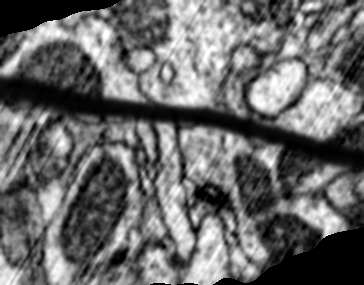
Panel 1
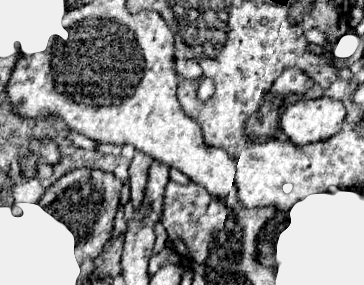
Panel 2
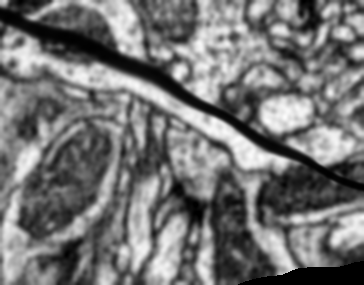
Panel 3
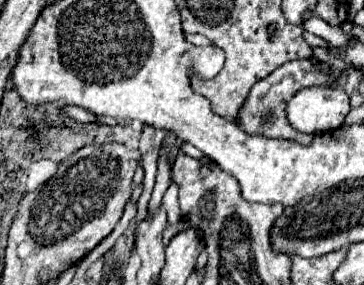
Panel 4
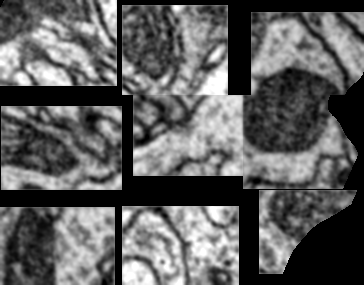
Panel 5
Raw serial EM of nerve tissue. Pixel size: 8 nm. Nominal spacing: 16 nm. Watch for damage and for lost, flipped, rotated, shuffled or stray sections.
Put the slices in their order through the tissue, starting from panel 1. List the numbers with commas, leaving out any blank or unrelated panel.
1, 2, 3, 4, 5

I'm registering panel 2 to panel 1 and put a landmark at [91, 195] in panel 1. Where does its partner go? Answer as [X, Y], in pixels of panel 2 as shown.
[63, 209]

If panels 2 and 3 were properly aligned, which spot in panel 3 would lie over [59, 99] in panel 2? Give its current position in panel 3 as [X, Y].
[50, 57]

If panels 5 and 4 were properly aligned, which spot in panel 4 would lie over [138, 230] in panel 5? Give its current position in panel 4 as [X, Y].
[262, 127]

